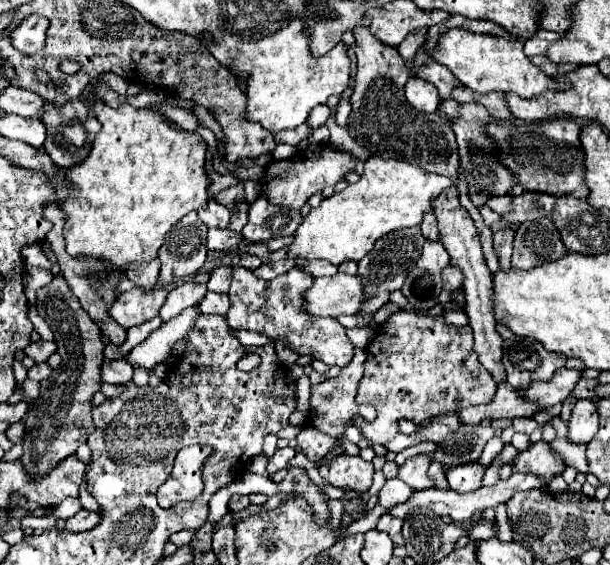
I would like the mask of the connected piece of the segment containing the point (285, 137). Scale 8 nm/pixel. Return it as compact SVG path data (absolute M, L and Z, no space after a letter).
M303 123L297 129L287 129L281 133L275 133L275 143L289 143L289 145L297 147L307 137L307 133L309 133L309 127Z

